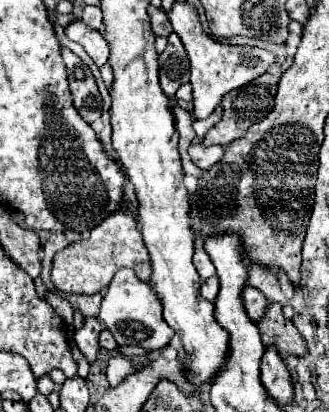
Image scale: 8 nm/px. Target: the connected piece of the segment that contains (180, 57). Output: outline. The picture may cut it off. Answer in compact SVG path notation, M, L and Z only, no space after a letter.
M176 33L168 37L166 51L158 57L160 61L160 85L166 97L174 97L178 87L190 79L190 63L184 51L184 45Z

